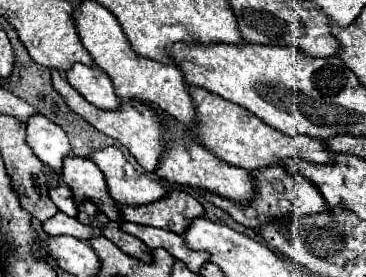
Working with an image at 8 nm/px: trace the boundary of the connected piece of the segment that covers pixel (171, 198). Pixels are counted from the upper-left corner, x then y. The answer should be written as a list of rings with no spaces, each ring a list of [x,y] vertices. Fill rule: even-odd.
[[[170,191],[162,201],[144,207],[122,207],[124,221],[168,229],[182,235],[196,217],[204,217],[204,207],[184,191]]]

